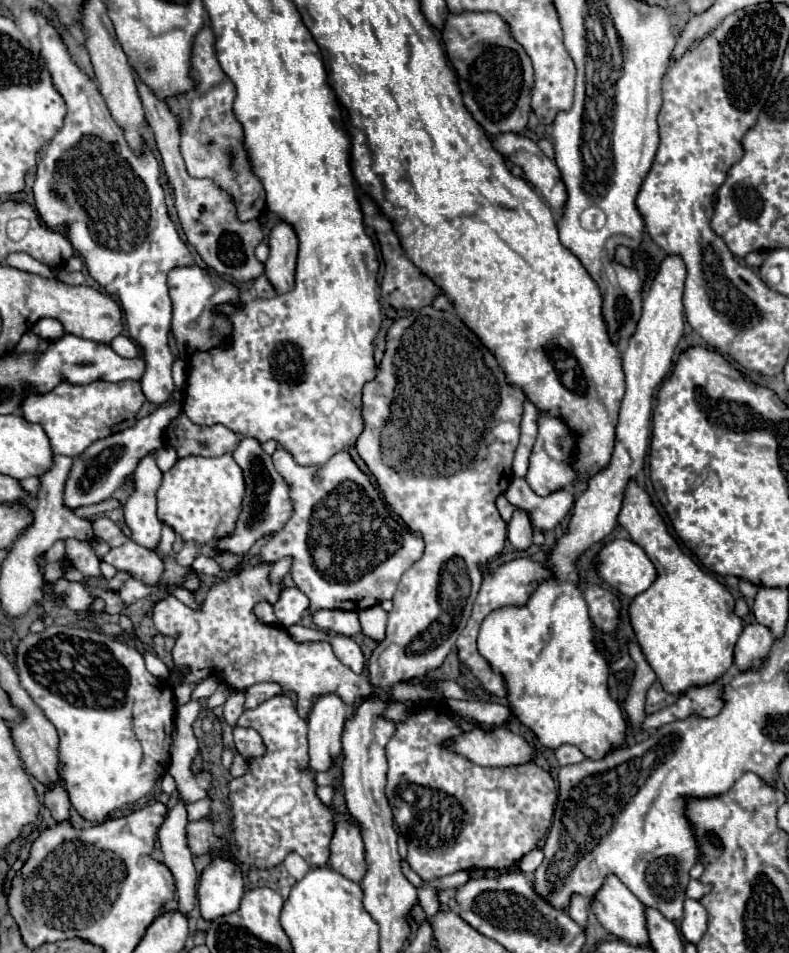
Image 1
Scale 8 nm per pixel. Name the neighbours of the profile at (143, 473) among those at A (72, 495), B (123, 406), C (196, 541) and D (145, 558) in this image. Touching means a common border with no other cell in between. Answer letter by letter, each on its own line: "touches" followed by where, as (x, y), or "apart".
A: touches (140, 458)
B: apart
C: touches (156, 500)
D: touches (141, 544)

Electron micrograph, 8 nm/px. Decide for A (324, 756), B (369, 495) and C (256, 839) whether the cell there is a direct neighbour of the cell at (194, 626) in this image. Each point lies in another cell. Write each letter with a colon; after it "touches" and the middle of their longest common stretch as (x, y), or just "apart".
A: touches (327, 695)
B: touches (263, 561)
C: touches (299, 714)

